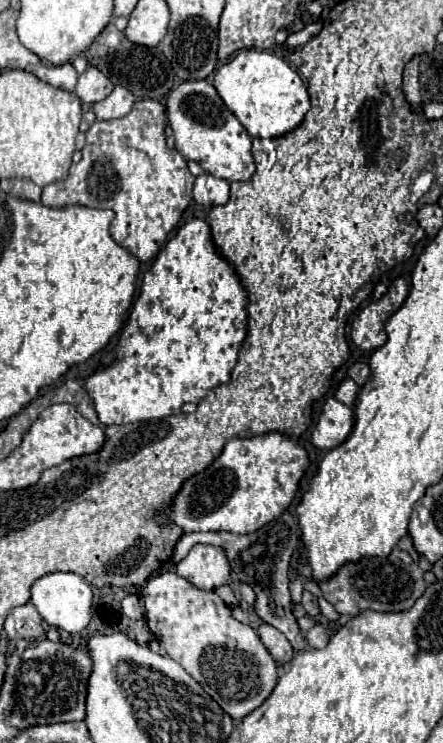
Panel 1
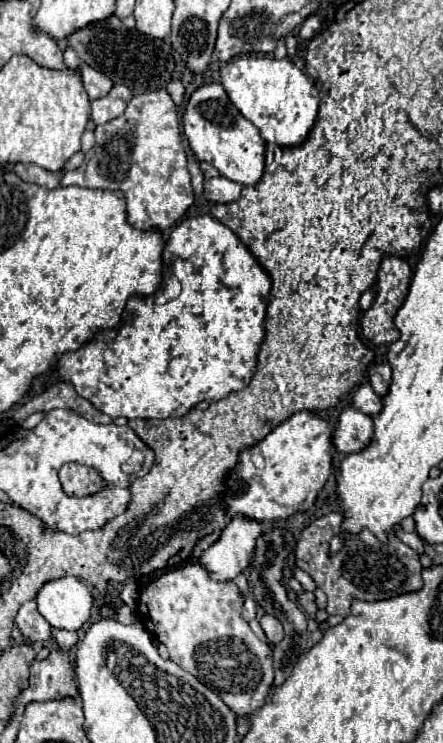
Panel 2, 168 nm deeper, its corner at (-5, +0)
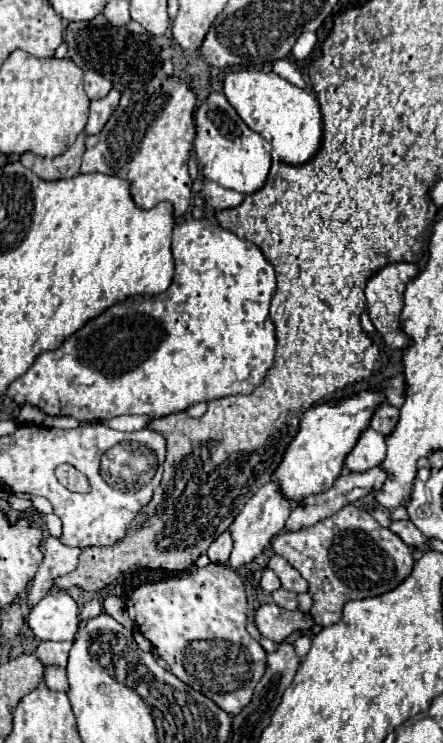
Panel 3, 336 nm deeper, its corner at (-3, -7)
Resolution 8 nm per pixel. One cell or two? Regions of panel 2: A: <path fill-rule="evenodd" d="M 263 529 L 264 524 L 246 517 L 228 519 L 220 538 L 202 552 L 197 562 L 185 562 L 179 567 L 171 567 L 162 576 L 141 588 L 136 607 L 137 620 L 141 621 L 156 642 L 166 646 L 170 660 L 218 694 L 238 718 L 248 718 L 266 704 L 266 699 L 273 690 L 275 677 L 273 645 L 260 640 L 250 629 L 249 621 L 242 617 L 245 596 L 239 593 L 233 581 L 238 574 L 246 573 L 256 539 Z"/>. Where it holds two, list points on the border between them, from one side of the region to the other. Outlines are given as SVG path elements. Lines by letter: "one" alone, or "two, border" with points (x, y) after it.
A: two, border (196, 563), (199, 563), (212, 579), (232, 581)

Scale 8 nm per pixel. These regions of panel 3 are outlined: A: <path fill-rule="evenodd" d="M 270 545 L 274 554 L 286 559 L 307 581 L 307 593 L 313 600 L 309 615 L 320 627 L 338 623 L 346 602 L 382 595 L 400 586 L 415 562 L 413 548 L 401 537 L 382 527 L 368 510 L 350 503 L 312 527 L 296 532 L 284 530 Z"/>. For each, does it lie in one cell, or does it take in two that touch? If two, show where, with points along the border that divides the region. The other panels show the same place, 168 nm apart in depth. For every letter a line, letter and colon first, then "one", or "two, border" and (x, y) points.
A: one

